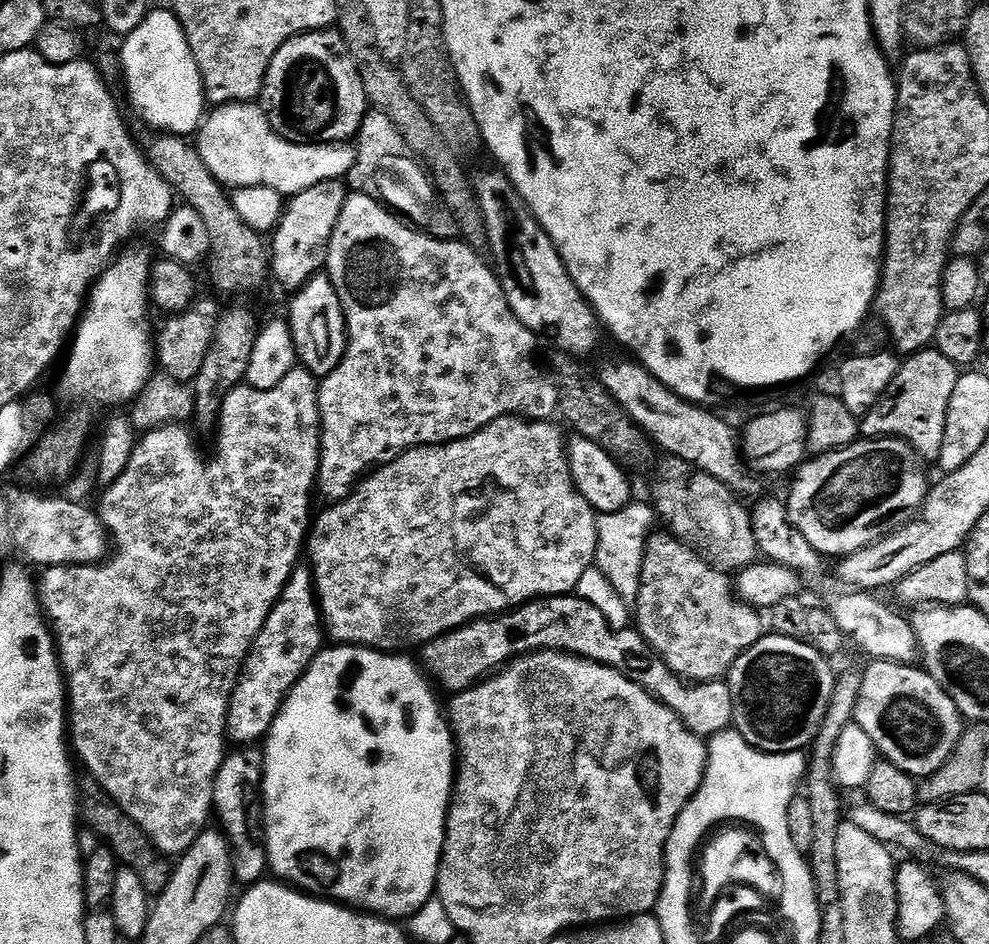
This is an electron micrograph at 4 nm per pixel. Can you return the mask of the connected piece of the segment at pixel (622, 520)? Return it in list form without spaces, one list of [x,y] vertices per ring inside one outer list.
[[[631,502],[616,513],[603,514],[597,519],[595,563],[597,569],[606,574],[621,599],[635,601],[639,597],[641,568],[654,520],[655,509],[637,502]]]

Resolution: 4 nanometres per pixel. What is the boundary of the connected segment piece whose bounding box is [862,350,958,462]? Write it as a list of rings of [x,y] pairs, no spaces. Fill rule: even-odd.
[[[939,350],[909,355],[903,361],[892,387],[879,405],[869,408],[862,420],[862,432],[868,438],[895,438],[905,440],[925,461],[940,458],[940,444],[946,430],[946,414],[950,396],[954,394],[958,365]]]

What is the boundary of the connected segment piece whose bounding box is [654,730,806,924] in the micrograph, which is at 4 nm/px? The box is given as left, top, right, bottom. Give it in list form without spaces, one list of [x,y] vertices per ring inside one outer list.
[[[739,731],[719,732],[711,737],[708,744],[708,771],[700,791],[682,810],[672,827],[668,844],[664,847],[664,889],[654,909],[654,915],[660,922],[680,922],[686,920],[686,896],[682,892],[688,888],[688,866],[692,860],[694,836],[700,836],[714,820],[722,818],[745,818],[745,822],[760,823],[770,818],[770,810],[790,810],[799,784],[805,779],[804,760],[794,754],[772,754],[753,746],[744,739]]]

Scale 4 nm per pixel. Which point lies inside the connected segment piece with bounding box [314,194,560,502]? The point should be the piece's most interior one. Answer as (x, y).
(434, 354)

